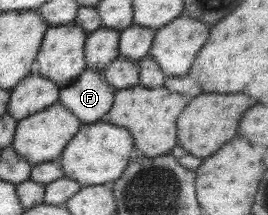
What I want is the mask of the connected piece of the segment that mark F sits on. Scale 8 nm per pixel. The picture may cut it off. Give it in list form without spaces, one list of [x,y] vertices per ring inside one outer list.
[[[85,69],[73,83],[60,88],[58,102],[83,123],[94,124],[95,121],[101,121],[102,117],[111,109],[116,90],[103,79],[103,74],[100,71]]]

